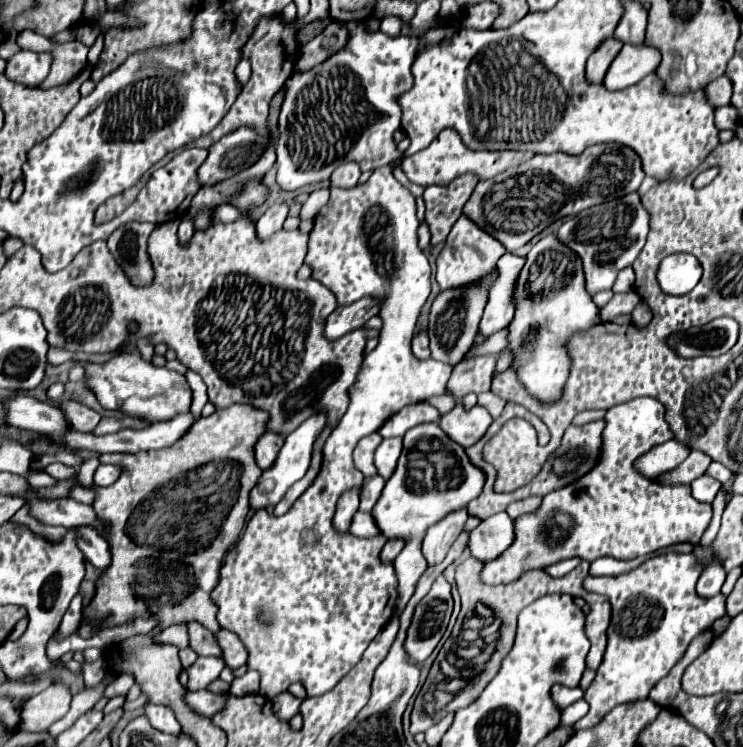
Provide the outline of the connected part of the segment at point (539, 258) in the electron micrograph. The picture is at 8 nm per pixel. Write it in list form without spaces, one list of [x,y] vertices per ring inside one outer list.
[[[556,234],[544,236],[526,256],[526,264],[522,268],[522,274],[518,278],[518,310],[514,314],[510,328],[510,344],[508,348],[514,352],[514,368],[518,370],[520,382],[528,388],[532,396],[536,396],[542,402],[554,402],[562,394],[562,386],[570,372],[570,358],[566,352],[566,342],[570,334],[578,330],[586,330],[594,324],[601,323],[600,309],[594,304],[592,297],[584,290],[584,272],[582,272],[582,260],[574,250],[570,250],[566,244],[558,240]]]

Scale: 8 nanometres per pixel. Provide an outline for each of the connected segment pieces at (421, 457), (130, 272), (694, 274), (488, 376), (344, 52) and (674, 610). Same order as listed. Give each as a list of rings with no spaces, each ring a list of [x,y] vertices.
[[[436,422],[414,426],[404,434],[404,448],[398,458],[398,466],[386,480],[382,496],[372,508],[372,518],[378,530],[386,534],[386,538],[410,538],[410,542],[406,542],[406,550],[402,550],[402,554],[398,554],[394,560],[398,576],[398,612],[404,610],[418,578],[428,566],[420,550],[420,540],[426,534],[428,526],[440,522],[452,510],[466,508],[468,502],[482,492],[482,486],[484,474],[470,464],[464,448],[456,442],[450,442],[450,438],[446,438]]]
[[[128,222],[108,238],[108,250],[136,286],[146,286],[154,278],[150,258],[146,254],[146,240],[152,230],[152,222]]]
[[[692,254],[666,256],[658,268],[658,282],[666,294],[688,294],[700,276],[702,266]]]
[[[482,354],[482,356],[470,356],[462,360],[458,366],[454,366],[448,382],[448,390],[452,392],[452,396],[460,400],[468,392],[474,394],[488,392],[496,370],[496,360],[498,360],[496,354]]]
[[[348,22],[346,28],[348,42],[342,50],[308,72],[294,70],[284,84],[286,100],[280,112],[280,138],[276,142],[276,168],[282,190],[298,190],[308,184],[324,182],[342,162],[358,162],[362,172],[370,172],[402,160],[404,154],[396,148],[392,138],[394,130],[400,128],[400,106],[396,96],[410,88],[410,66],[414,62],[414,54],[418,54],[422,46],[444,42],[450,34],[454,34],[448,26],[428,30],[422,38],[386,36],[380,30],[368,30],[364,22]]]
[[[670,552],[648,558],[638,568],[618,576],[588,576],[584,580],[584,590],[610,598],[614,620],[612,628],[608,628],[604,660],[584,696],[590,712],[574,724],[576,730],[594,726],[618,704],[644,700],[652,686],[682,658],[692,638],[726,614],[724,594],[716,594],[714,598],[700,598],[696,594],[694,588],[702,568],[702,562],[694,554]]]

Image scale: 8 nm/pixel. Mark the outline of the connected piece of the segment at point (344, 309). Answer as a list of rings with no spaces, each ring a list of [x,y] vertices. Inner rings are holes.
[[[360,298],[350,306],[340,306],[326,318],[324,334],[326,338],[336,340],[356,328],[362,328],[378,312],[380,312],[378,298]]]

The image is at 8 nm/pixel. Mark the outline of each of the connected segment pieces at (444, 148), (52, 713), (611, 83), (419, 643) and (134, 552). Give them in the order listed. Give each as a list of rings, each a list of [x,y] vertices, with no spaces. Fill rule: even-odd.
[[[442,130],[442,134],[438,134],[434,138],[434,142],[422,150],[422,154],[414,154],[414,156],[408,156],[402,160],[402,168],[408,176],[410,182],[414,184],[420,184],[420,186],[432,186],[432,184],[438,184],[438,186],[446,186],[450,184],[454,178],[458,178],[460,174],[466,174],[466,172],[474,172],[478,174],[482,180],[486,178],[494,178],[496,174],[504,172],[506,168],[512,168],[512,166],[518,166],[526,160],[530,160],[534,154],[530,152],[512,152],[512,150],[504,150],[504,152],[472,152],[470,148],[466,148],[462,144],[462,140],[458,138],[458,132],[456,130]]]
[[[52,684],[44,692],[32,696],[22,710],[24,730],[48,730],[70,710],[70,688],[66,684]]]
[[[624,44],[606,72],[604,86],[612,92],[638,84],[660,64],[660,52],[648,44]]]
[[[440,576],[432,590],[420,600],[416,606],[412,624],[408,628],[408,638],[404,642],[406,652],[414,662],[424,662],[436,648],[446,632],[448,620],[452,614],[452,594],[450,584],[444,576]]]
[[[232,404],[228,408],[216,410],[208,418],[200,416],[190,428],[190,434],[166,450],[100,456],[105,464],[120,464],[124,472],[118,482],[108,488],[94,486],[94,512],[98,518],[110,522],[108,544],[112,552],[112,564],[96,582],[96,596],[84,610],[84,620],[110,618],[110,622],[122,622],[126,614],[152,614],[160,622],[154,634],[172,624],[190,622],[194,618],[214,634],[220,630],[220,624],[216,622],[218,608],[210,602],[210,592],[218,584],[218,572],[224,554],[238,540],[244,528],[244,520],[250,510],[248,494],[262,474],[254,460],[254,444],[266,432],[268,420],[270,416],[266,410],[258,410],[248,404]],[[136,508],[138,522],[130,522],[130,516]]]

